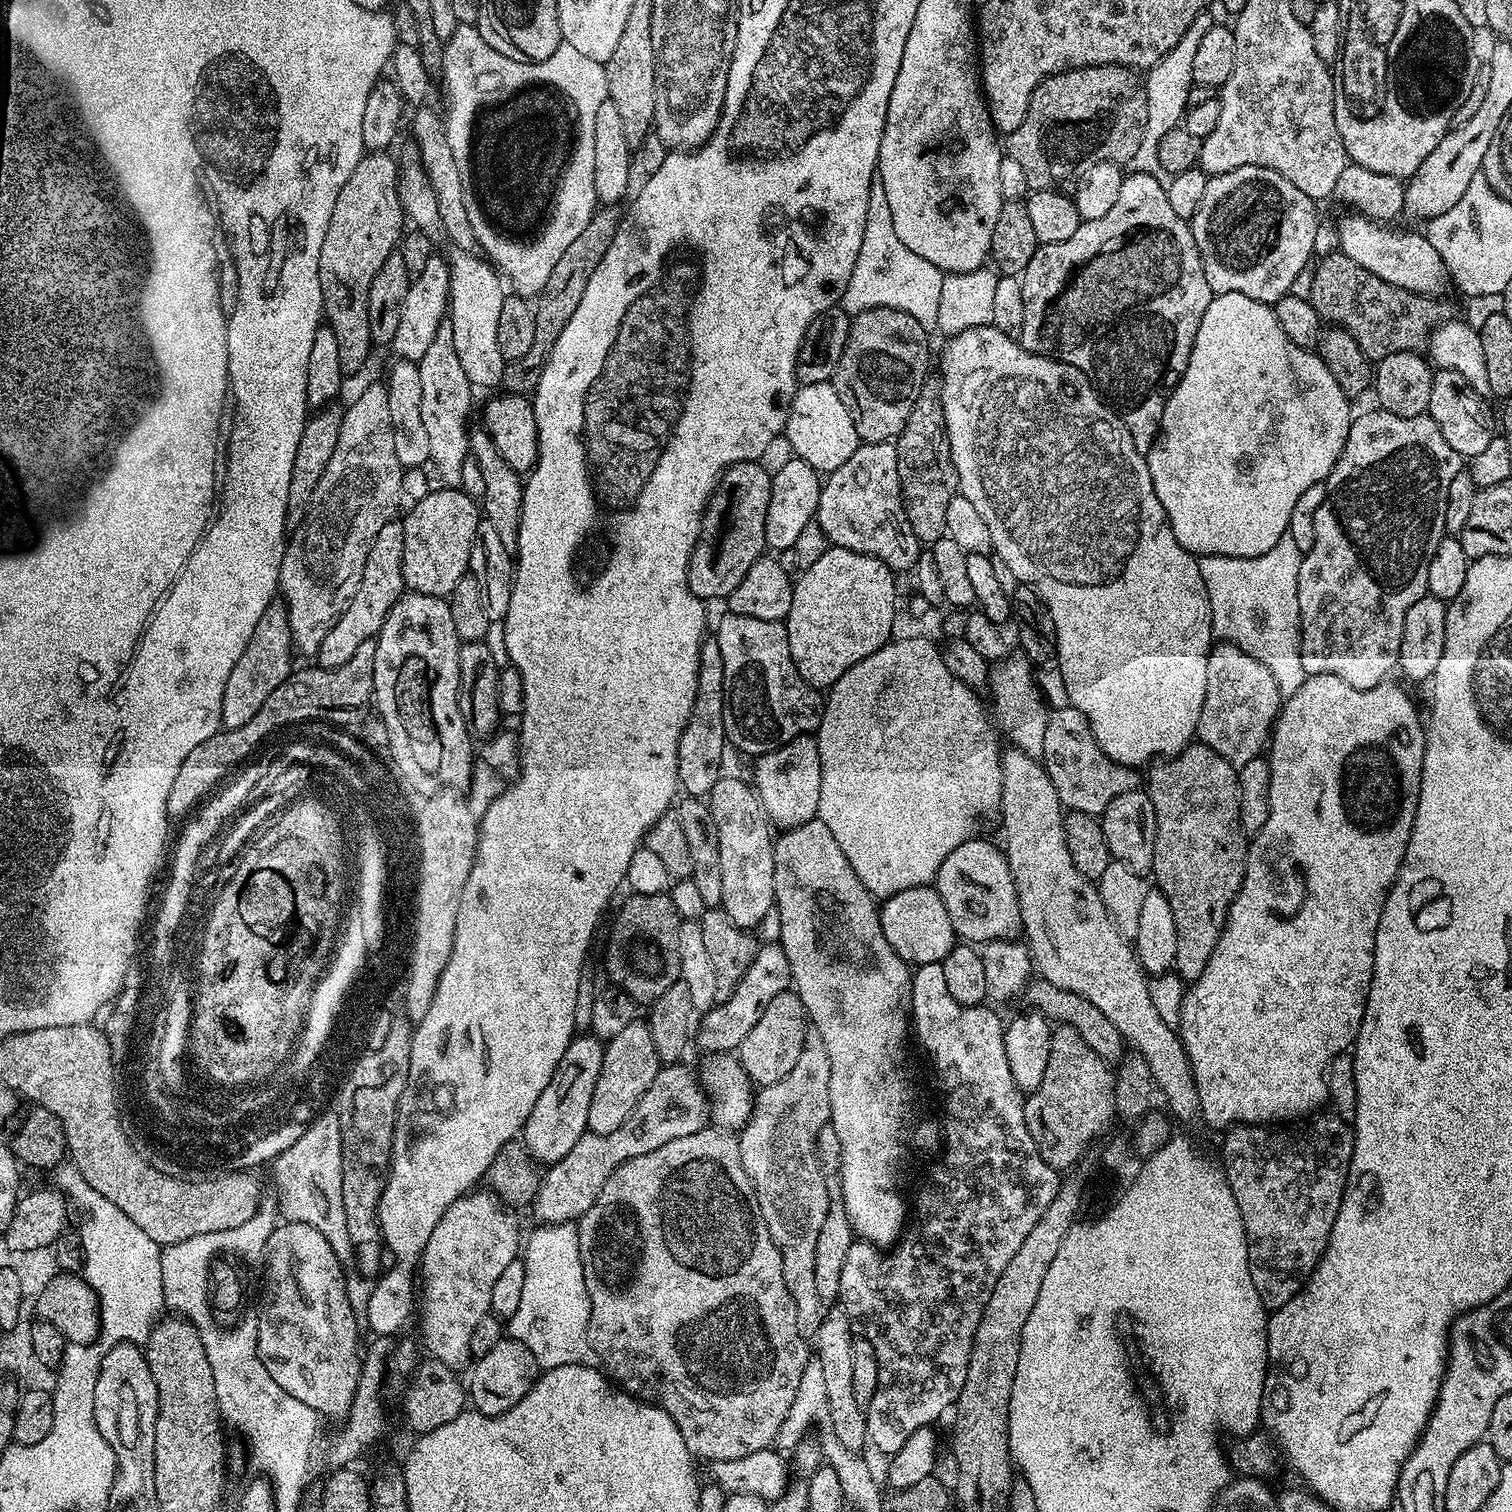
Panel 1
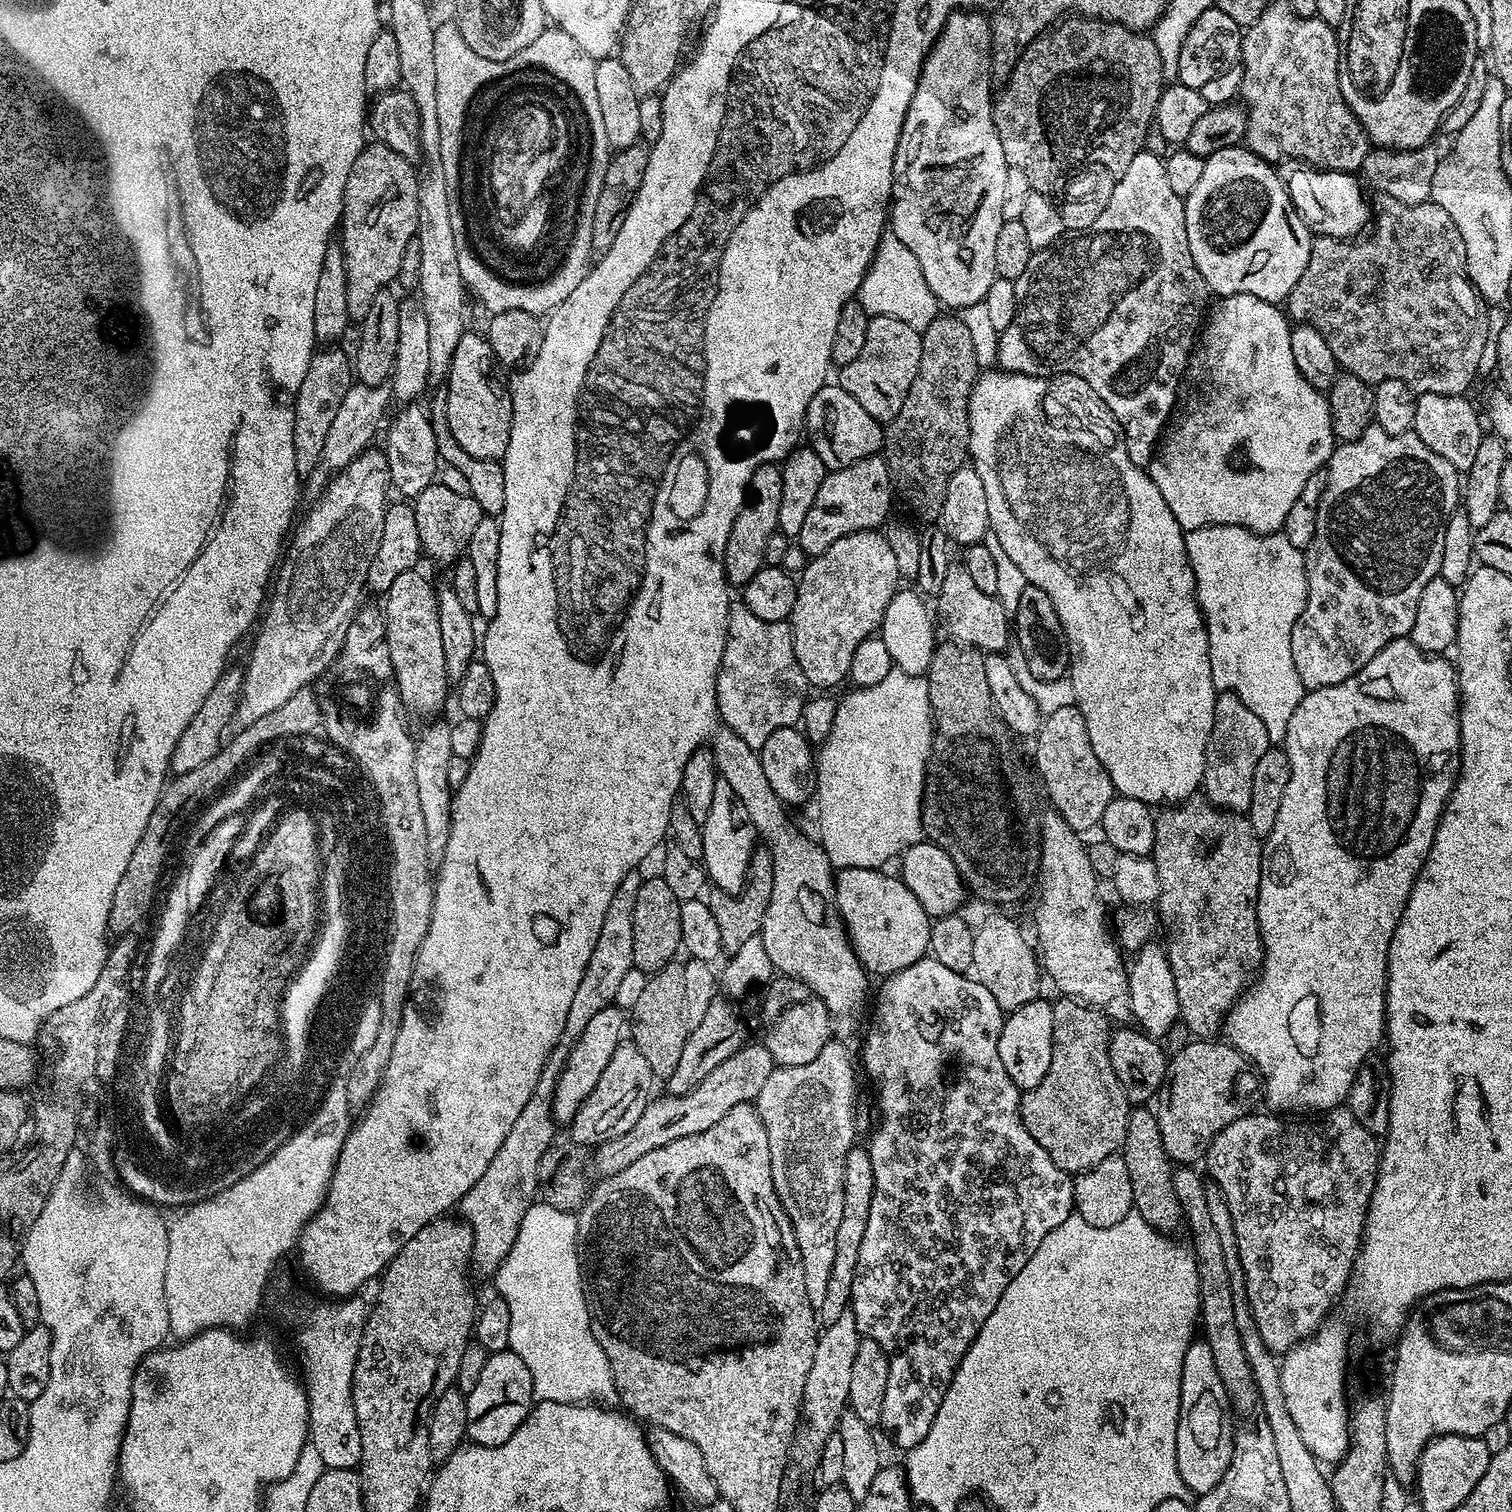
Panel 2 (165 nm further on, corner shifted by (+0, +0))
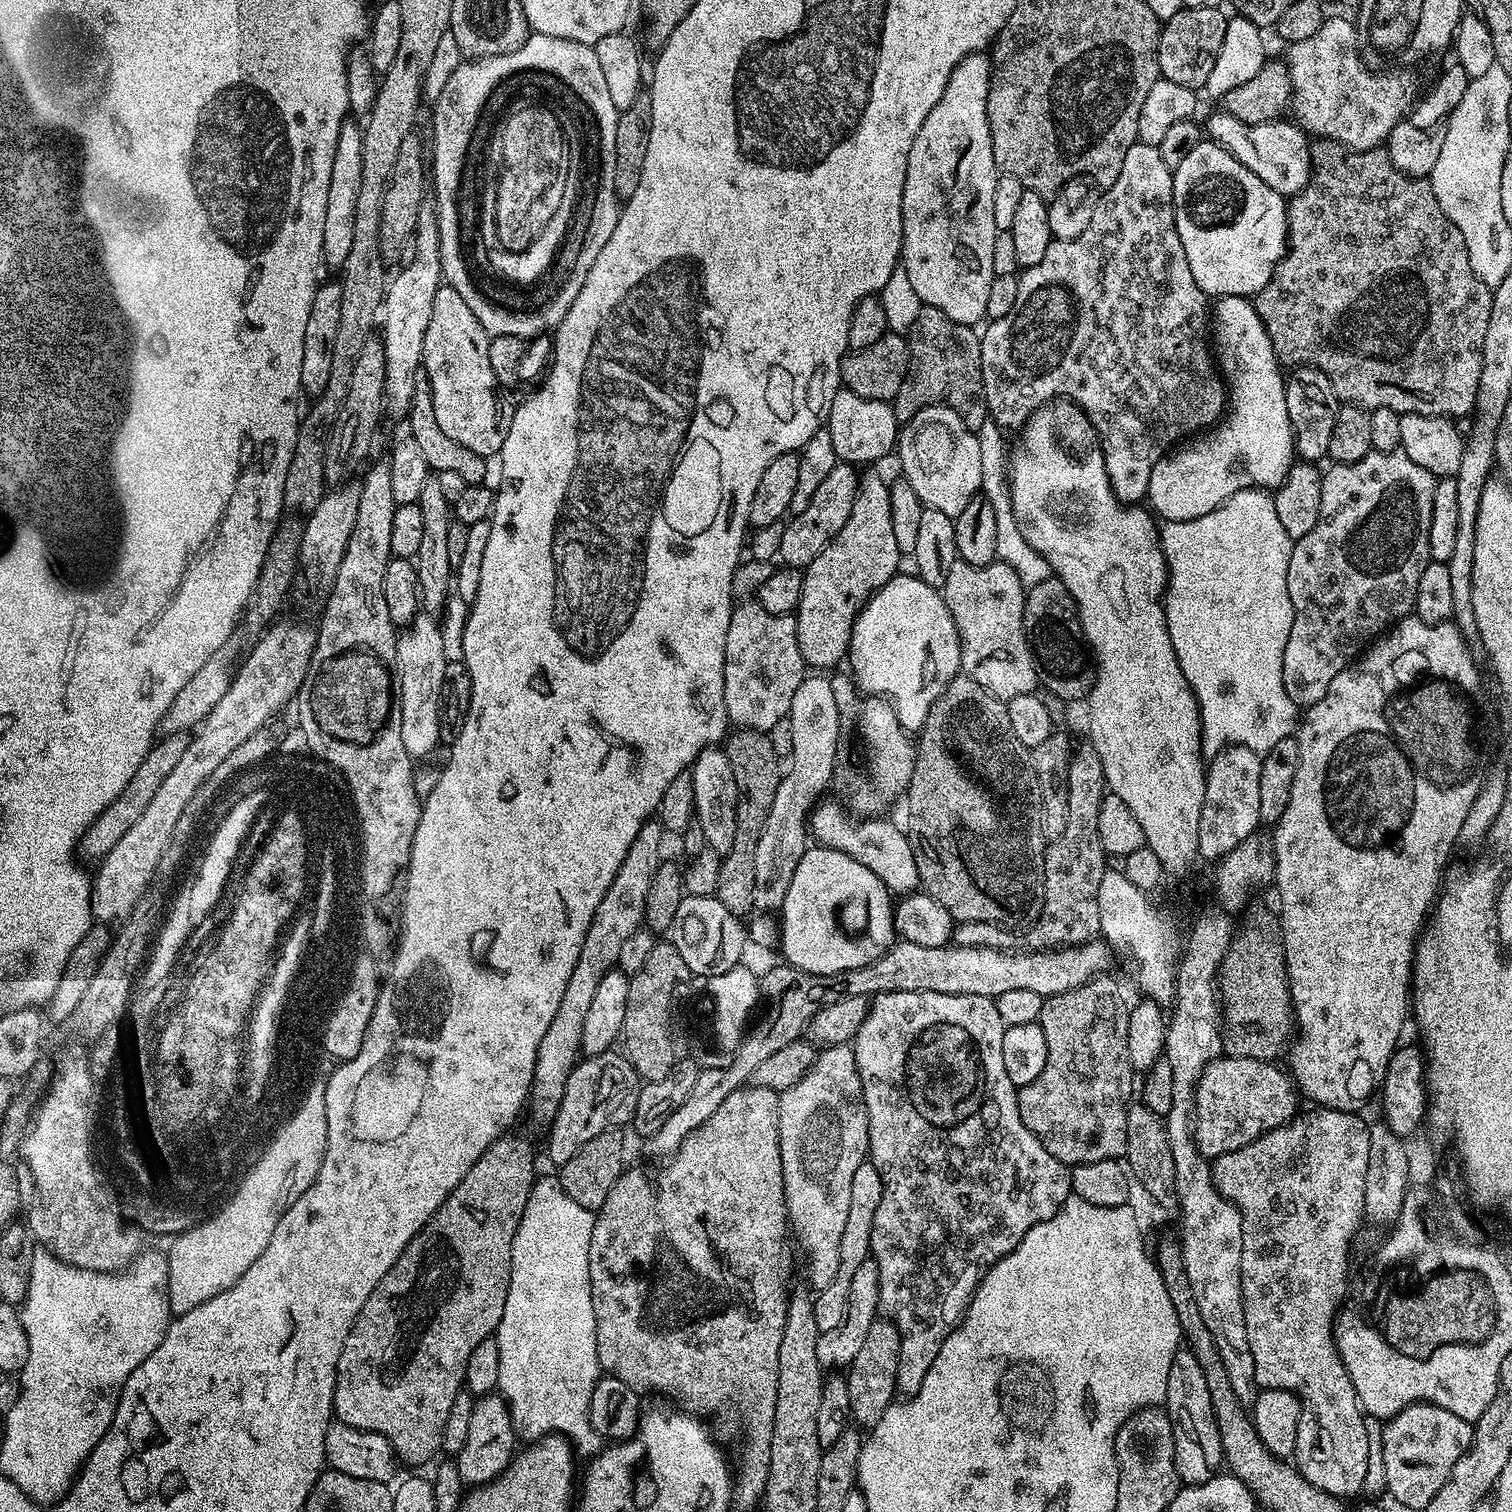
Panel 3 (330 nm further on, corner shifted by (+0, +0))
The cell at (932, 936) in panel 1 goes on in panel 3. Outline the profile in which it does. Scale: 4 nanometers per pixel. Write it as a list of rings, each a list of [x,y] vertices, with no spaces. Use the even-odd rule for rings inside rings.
[[[809,846],[802,858],[798,858],[790,886],[786,886],[786,898],[778,910],[778,949],[791,968],[823,976],[858,970],[882,958],[897,936],[893,893],[874,870],[862,866],[862,862],[837,848]]]

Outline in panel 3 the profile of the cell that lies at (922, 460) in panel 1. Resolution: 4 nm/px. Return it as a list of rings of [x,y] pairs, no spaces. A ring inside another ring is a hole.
[[[927,306],[921,307],[918,318],[914,318],[914,322],[910,327],[908,327],[908,331],[906,333],[906,339],[908,341],[908,373],[906,374],[906,378],[902,382],[902,386],[898,390],[898,394],[894,401],[897,421],[907,422],[916,415],[918,410],[922,410],[931,404],[945,404],[947,408],[953,408],[953,410],[964,419],[968,428],[977,430],[982,426],[983,420],[988,418],[989,414],[988,403],[984,397],[984,383],[982,382],[982,350],[980,349],[980,336],[976,331],[977,329],[975,327],[963,324],[962,322],[954,322],[954,318],[946,318],[946,314],[942,314],[942,310]]]

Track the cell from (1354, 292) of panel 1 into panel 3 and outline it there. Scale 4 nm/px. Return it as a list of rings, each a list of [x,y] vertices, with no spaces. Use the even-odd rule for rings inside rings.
[[[1320,138],[1311,145],[1311,150],[1312,176],[1308,185],[1286,204],[1288,248],[1270,282],[1266,282],[1264,289],[1254,297],[1256,312],[1266,326],[1266,334],[1270,334],[1276,359],[1288,370],[1301,366],[1322,370],[1322,374],[1330,378],[1330,386],[1334,386],[1337,401],[1344,404],[1353,404],[1365,410],[1385,408],[1401,414],[1413,412],[1423,416],[1467,417],[1476,407],[1478,378],[1482,378],[1482,341],[1486,339],[1486,326],[1490,323],[1492,289],[1478,278],[1470,266],[1462,230],[1458,230],[1458,226],[1446,218],[1442,206],[1438,206],[1431,183],[1419,176],[1407,176],[1405,172],[1398,171],[1394,162],[1390,162],[1387,147],[1353,152],[1344,144]]]

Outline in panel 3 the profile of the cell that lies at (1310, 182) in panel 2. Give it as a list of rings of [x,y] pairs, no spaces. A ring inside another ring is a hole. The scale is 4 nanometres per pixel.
[[[1217,110],[1206,124],[1206,136],[1211,143],[1221,144],[1223,148],[1246,170],[1258,174],[1270,190],[1274,190],[1279,196],[1291,198],[1308,185],[1312,176],[1312,150],[1309,137],[1303,128],[1295,122],[1289,122],[1281,118],[1272,120],[1269,124],[1247,124],[1238,122],[1229,112]]]

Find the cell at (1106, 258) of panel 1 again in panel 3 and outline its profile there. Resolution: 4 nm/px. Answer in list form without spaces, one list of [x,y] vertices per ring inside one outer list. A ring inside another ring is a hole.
[[[1137,142],[1130,146],[1130,150],[1126,150],[1118,182],[1099,193],[1094,218],[1090,218],[1090,226],[1086,226],[1086,231],[1073,240],[1053,240],[1050,250],[1046,250],[1038,266],[1030,266],[1020,272],[1018,294],[1013,309],[1005,317],[991,321],[989,328],[980,336],[982,382],[989,417],[996,420],[1000,429],[1020,430],[1029,416],[1044,404],[1057,398],[1067,398],[1075,402],[1088,415],[1089,422],[1095,426],[1096,434],[1100,437],[1106,474],[1110,478],[1114,494],[1121,504],[1129,506],[1139,505],[1147,497],[1150,470],[1154,470],[1156,463],[1169,449],[1177,442],[1215,425],[1226,408],[1226,384],[1210,351],[1210,300],[1194,282],[1194,274],[1190,274],[1190,262],[1186,262],[1186,250],[1182,250],[1182,238],[1178,238],[1172,205],[1172,173],[1173,169],[1168,168],[1166,162],[1162,162],[1162,154],[1157,145]]]

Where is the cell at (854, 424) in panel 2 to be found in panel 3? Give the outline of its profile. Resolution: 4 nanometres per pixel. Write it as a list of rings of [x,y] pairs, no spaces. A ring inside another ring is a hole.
[[[841,390],[834,394],[834,402],[830,406],[830,414],[828,415],[827,430],[830,434],[830,442],[834,442],[834,454],[836,455],[837,461],[843,462],[845,464],[850,464],[853,466],[861,466],[860,464],[868,464],[864,466],[872,466],[875,460],[880,460],[888,451],[895,449],[898,444],[898,421],[896,418],[896,409],[887,400],[871,400],[870,398],[862,398],[858,394],[849,392],[847,390]]]

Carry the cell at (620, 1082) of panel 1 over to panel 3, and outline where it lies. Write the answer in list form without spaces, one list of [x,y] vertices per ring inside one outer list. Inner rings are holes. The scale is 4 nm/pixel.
[[[609,1050],[597,1056],[584,1056],[566,1078],[566,1090],[562,1094],[562,1106],[547,1129],[548,1156],[563,1166],[578,1154],[578,1150],[590,1138],[609,1130],[619,1129],[619,1124],[627,1125],[634,1114],[642,1081],[632,1069],[627,1056],[616,1050]]]

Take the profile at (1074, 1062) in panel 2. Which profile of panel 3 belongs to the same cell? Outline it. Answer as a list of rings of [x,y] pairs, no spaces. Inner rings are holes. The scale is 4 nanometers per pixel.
[[[1101,974],[1082,986],[1071,988],[1057,996],[1049,996],[1045,999],[1041,1008],[1038,1023],[1042,1026],[1042,1034],[1046,1034],[1046,1066],[1042,1066],[1042,1074],[1038,1074],[1038,1078],[1034,1078],[1034,1082],[1023,1085],[1017,1091],[1018,1110],[1022,1114],[1022,1122],[1026,1126],[1026,1130],[1030,1130],[1030,1134],[1034,1134],[1038,1138],[1038,1142],[1042,1142],[1042,1146],[1046,1150],[1050,1150],[1050,1154],[1054,1154],[1054,1158],[1058,1158],[1066,1165],[1075,1166],[1102,1162],[1103,1160],[1119,1161],[1124,1156],[1126,1150],[1126,1114],[1128,1113],[1128,1105],[1134,1096],[1134,1084],[1132,1088],[1134,1069],[1128,1053],[1129,1011],[1130,1004],[1124,1001],[1124,992],[1120,989],[1119,982],[1112,977],[1112,974]]]

